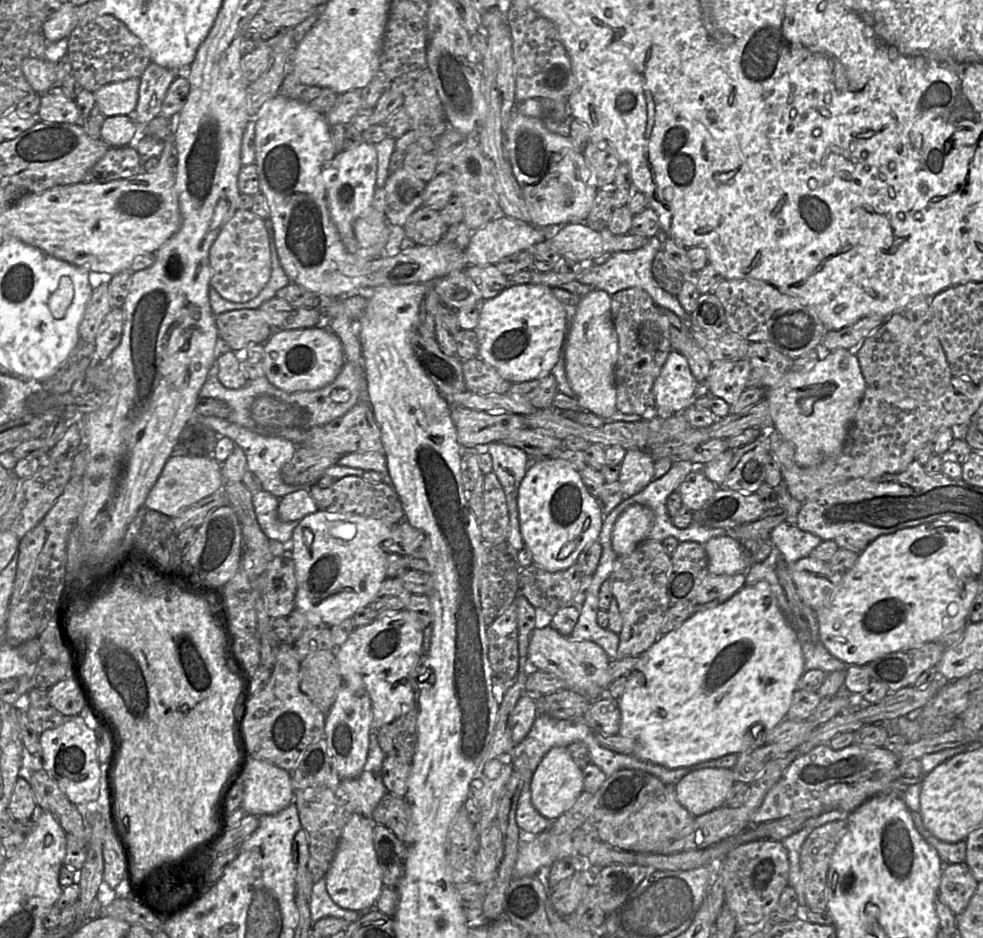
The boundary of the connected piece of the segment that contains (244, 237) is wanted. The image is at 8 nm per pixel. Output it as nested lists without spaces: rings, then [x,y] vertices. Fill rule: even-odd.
[[[238,209],[222,227],[209,251],[210,287],[225,300],[245,303],[255,298],[271,276],[271,251],[265,220],[250,209]]]

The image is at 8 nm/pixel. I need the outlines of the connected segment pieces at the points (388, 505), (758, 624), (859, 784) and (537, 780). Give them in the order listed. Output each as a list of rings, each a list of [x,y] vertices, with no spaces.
[[[346,476],[327,488],[313,484],[308,491],[315,501],[317,511],[371,517],[390,526],[396,526],[405,519],[403,507],[395,489],[384,482],[369,483],[359,476]]]
[[[767,581],[745,585],[727,602],[694,613],[678,629],[660,635],[656,642],[638,657],[636,666],[626,676],[626,690],[617,700],[621,716],[619,735],[633,742],[633,756],[670,769],[691,766],[731,753],[741,753],[752,747],[761,734],[766,734],[785,719],[793,693],[798,689],[798,682],[804,673],[804,655],[797,632],[787,622]]]
[[[855,743],[834,750],[829,744],[816,746],[805,754],[799,754],[788,766],[780,779],[769,789],[762,803],[751,818],[751,824],[783,819],[799,812],[812,812],[815,817],[831,810],[851,813],[866,800],[879,795],[895,779],[899,757],[884,746],[857,745]]]
[[[553,747],[543,757],[531,779],[531,802],[537,812],[549,820],[556,820],[568,811],[584,791],[582,770],[564,747]]]

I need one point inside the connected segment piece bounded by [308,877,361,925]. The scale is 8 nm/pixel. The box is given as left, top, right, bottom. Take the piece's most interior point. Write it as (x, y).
(321, 906)

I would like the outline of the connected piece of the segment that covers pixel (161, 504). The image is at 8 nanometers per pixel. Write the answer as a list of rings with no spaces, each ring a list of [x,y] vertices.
[[[173,454],[166,462],[159,478],[145,500],[145,508],[175,517],[201,499],[222,489],[222,464],[212,455],[184,456]]]

